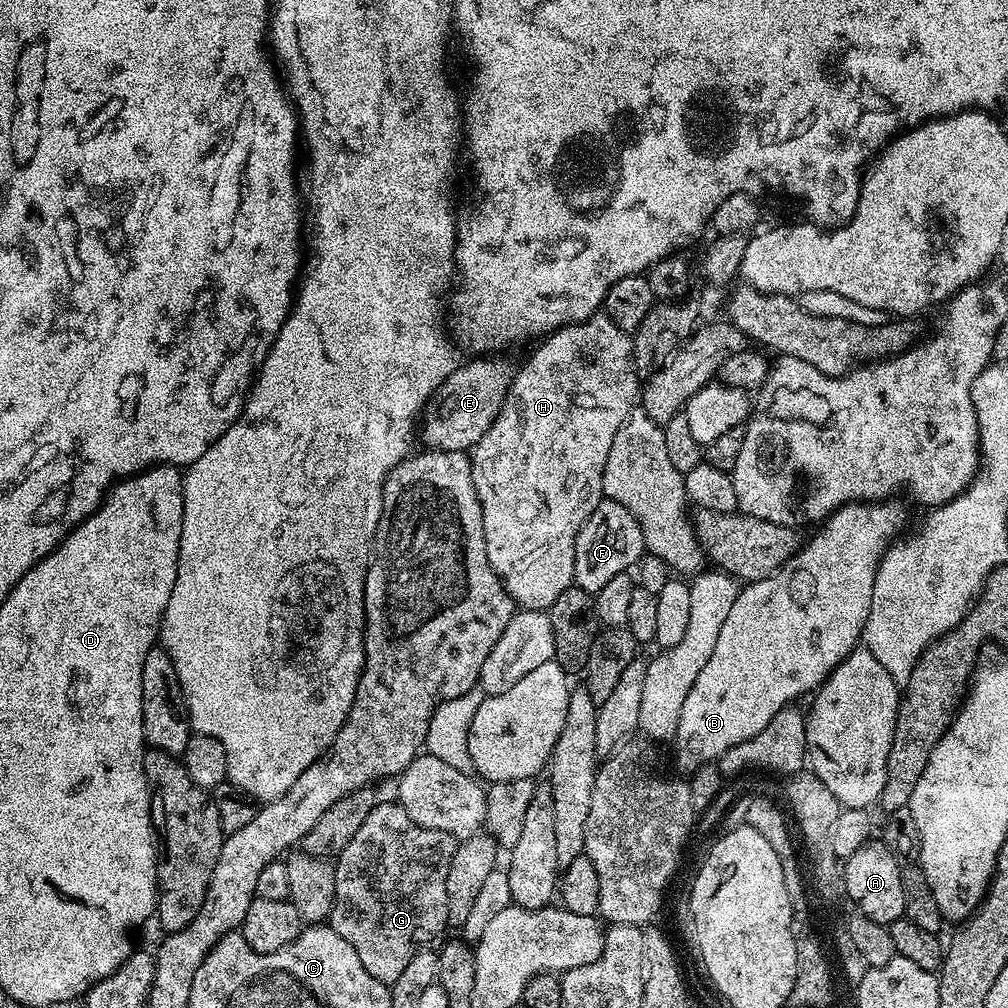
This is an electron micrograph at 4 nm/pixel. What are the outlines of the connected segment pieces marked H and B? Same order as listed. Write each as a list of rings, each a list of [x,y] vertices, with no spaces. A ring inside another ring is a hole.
[[[597,314],[577,324],[570,324],[566,328],[545,335],[539,341],[540,348],[532,352],[532,357],[516,369],[516,377],[506,394],[506,402],[502,402],[502,410],[498,410],[498,418],[494,418],[494,426],[482,434],[476,447],[471,449],[472,477],[474,490],[478,494],[478,502],[482,506],[482,526],[486,538],[486,554],[493,570],[500,576],[500,583],[512,595],[517,605],[524,610],[548,610],[552,603],[562,594],[562,590],[573,587],[575,578],[575,542],[576,536],[583,528],[583,524],[590,518],[591,512],[605,499],[602,490],[602,474],[606,470],[606,458],[610,458],[610,445],[614,443],[614,434],[628,420],[638,404],[638,384],[636,375],[638,369],[632,355],[632,336],[623,332],[610,318]]]
[[[889,498],[879,502],[853,502],[844,504],[837,512],[832,513],[819,525],[816,537],[812,541],[805,543],[799,552],[794,553],[777,572],[770,574],[770,578],[753,580],[745,583],[741,587],[738,598],[734,598],[734,606],[730,606],[730,614],[726,614],[726,622],[722,622],[722,630],[718,634],[718,642],[714,642],[714,650],[710,653],[710,659],[706,666],[702,666],[698,678],[694,678],[694,686],[690,686],[690,694],[686,694],[686,702],[682,702],[682,714],[678,718],[678,726],[674,737],[676,744],[676,764],[680,768],[685,768],[688,774],[701,768],[704,764],[711,764],[719,761],[728,749],[754,738],[766,726],[770,726],[770,718],[778,714],[778,710],[789,707],[799,696],[807,697],[815,693],[820,685],[827,680],[829,674],[835,670],[842,661],[861,643],[866,618],[870,614],[870,602],[874,594],[874,578],[880,565],[880,559],[884,557],[890,542],[897,539],[896,528],[900,528],[908,520],[908,508],[900,498]]]

